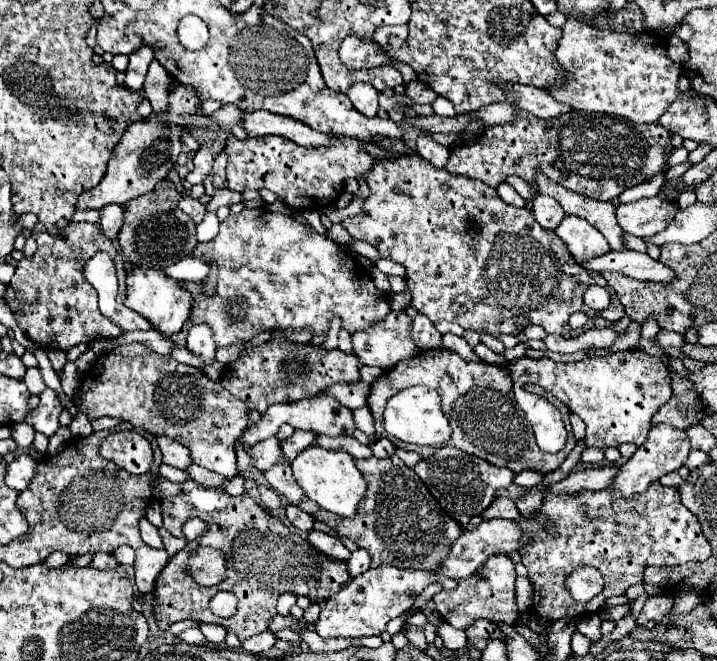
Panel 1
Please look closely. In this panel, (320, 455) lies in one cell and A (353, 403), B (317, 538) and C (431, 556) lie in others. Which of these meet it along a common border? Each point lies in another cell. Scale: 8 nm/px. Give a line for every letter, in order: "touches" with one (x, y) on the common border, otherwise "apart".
A: apart
B: apart
C: touches (361, 501)

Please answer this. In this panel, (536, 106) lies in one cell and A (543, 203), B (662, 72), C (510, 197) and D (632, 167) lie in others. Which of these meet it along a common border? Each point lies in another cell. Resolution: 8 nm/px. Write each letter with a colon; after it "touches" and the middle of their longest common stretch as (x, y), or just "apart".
A: apart
B: touches (560, 101)
C: apart
D: touches (544, 118)

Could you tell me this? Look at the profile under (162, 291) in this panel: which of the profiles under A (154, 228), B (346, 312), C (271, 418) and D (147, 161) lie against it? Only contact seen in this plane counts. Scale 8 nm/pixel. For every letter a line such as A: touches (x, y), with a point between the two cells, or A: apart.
A: touches (148, 267)
B: touches (192, 299)
C: apart
D: apart

